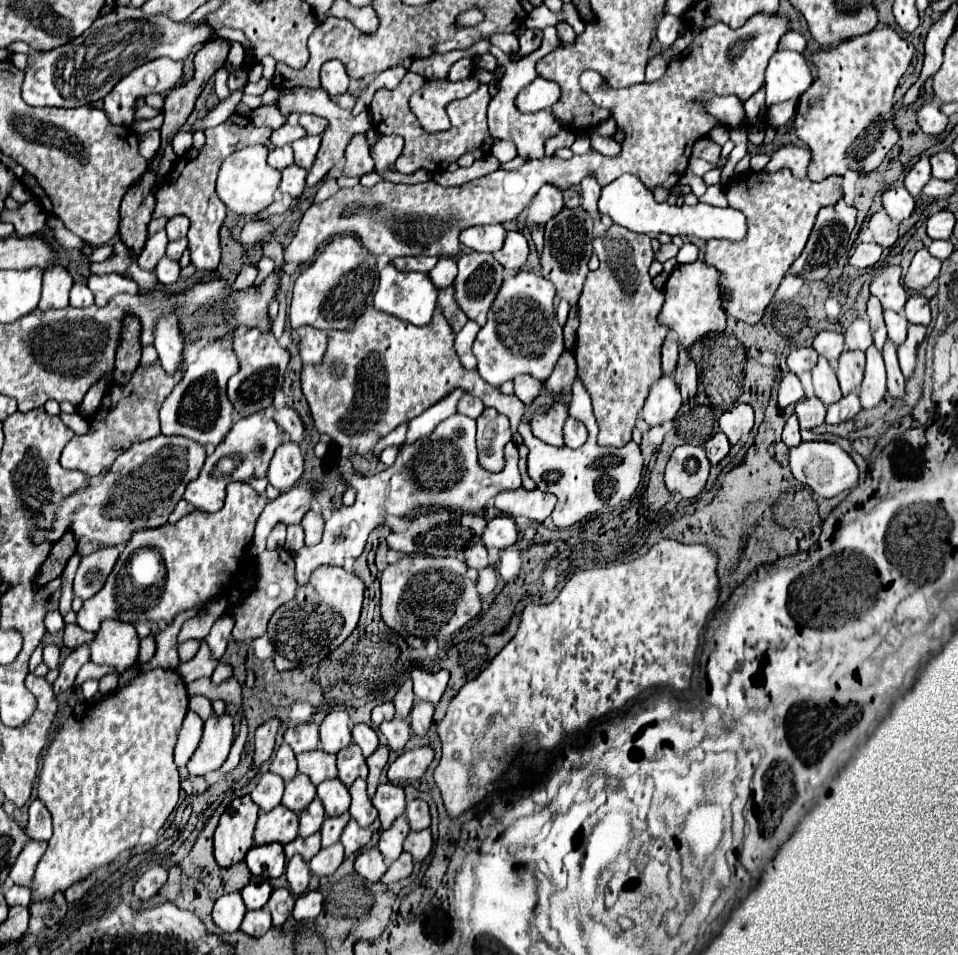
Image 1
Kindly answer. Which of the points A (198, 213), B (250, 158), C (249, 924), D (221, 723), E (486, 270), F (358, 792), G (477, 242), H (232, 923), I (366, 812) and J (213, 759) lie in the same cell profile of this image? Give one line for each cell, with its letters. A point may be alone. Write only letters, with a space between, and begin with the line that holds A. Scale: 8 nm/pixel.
A
B
C
D J
E
F I
G
H

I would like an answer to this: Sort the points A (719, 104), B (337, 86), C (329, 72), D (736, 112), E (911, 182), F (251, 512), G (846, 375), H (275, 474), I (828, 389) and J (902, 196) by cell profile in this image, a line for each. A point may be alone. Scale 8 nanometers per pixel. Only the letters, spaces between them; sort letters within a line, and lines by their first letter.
A D
B C
E
F
G
H
I
J

